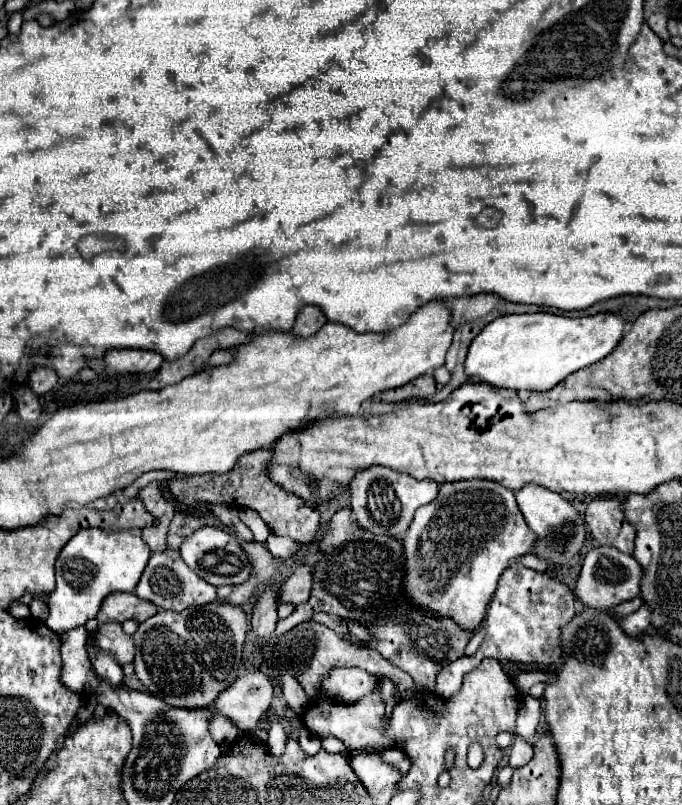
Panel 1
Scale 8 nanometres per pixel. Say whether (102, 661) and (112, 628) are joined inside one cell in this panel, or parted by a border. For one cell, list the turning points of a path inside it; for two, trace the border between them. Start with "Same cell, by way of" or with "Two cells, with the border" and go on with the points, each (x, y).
Two cells, with the border (91, 638), (102, 650), (116, 655), (122, 667)

